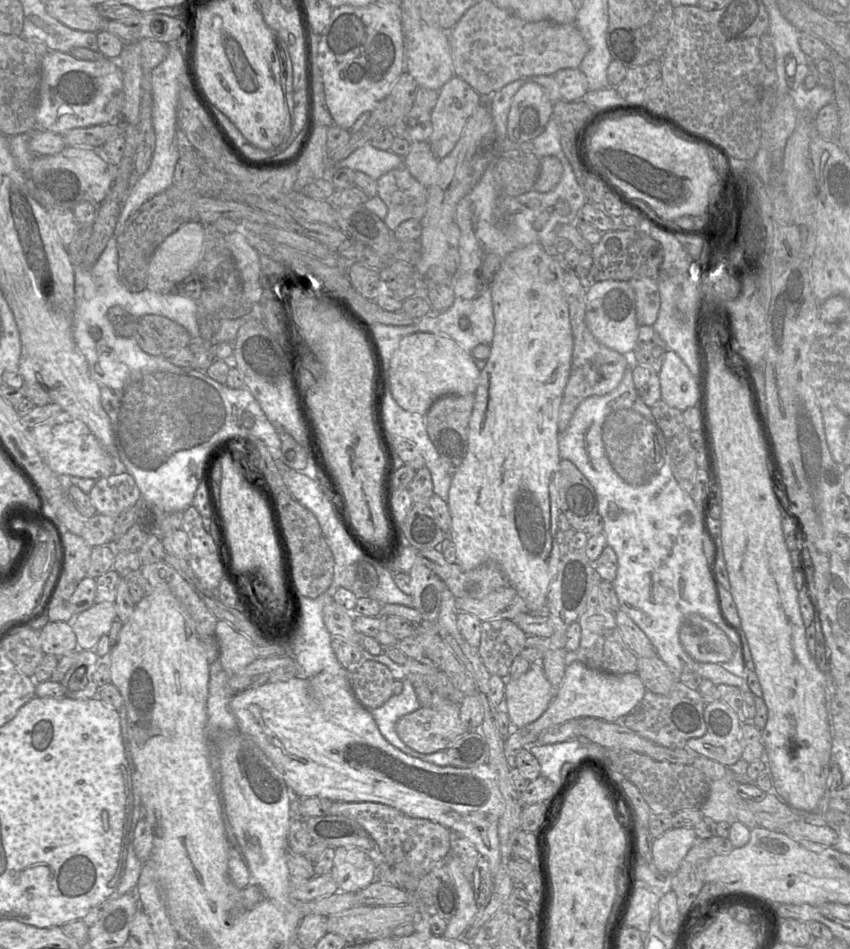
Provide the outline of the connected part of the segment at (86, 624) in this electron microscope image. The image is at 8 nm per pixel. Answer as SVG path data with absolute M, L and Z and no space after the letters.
M114 602L94 604L67 622L73 629L79 650L93 650L117 619Z

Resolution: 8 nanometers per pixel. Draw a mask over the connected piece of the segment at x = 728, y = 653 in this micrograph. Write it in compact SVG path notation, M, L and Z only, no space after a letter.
M698 614L685 617L679 638L686 653L696 661L721 664L733 657L733 647L725 632Z

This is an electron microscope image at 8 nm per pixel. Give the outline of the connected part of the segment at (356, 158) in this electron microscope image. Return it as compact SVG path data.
M367 143L338 163L336 168L348 167L377 180L387 172L400 167L402 162L403 158L390 150L381 150Z

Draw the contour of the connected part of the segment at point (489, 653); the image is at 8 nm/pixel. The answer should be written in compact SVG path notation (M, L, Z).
M494 619L481 624L479 656L491 674L509 677L513 660L521 654L528 635L513 620Z

